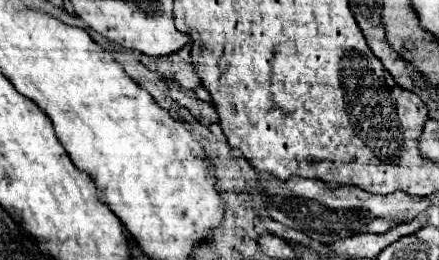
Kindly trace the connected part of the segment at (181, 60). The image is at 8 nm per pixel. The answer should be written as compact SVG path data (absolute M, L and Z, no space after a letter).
M189 45L183 47L177 53L171 53L167 57L147 57L141 55L143 65L147 65L149 69L155 69L159 73L163 73L163 77L167 77L171 81L171 77L183 87L183 89L195 89L197 85L201 85L193 65L191 65L191 49Z

